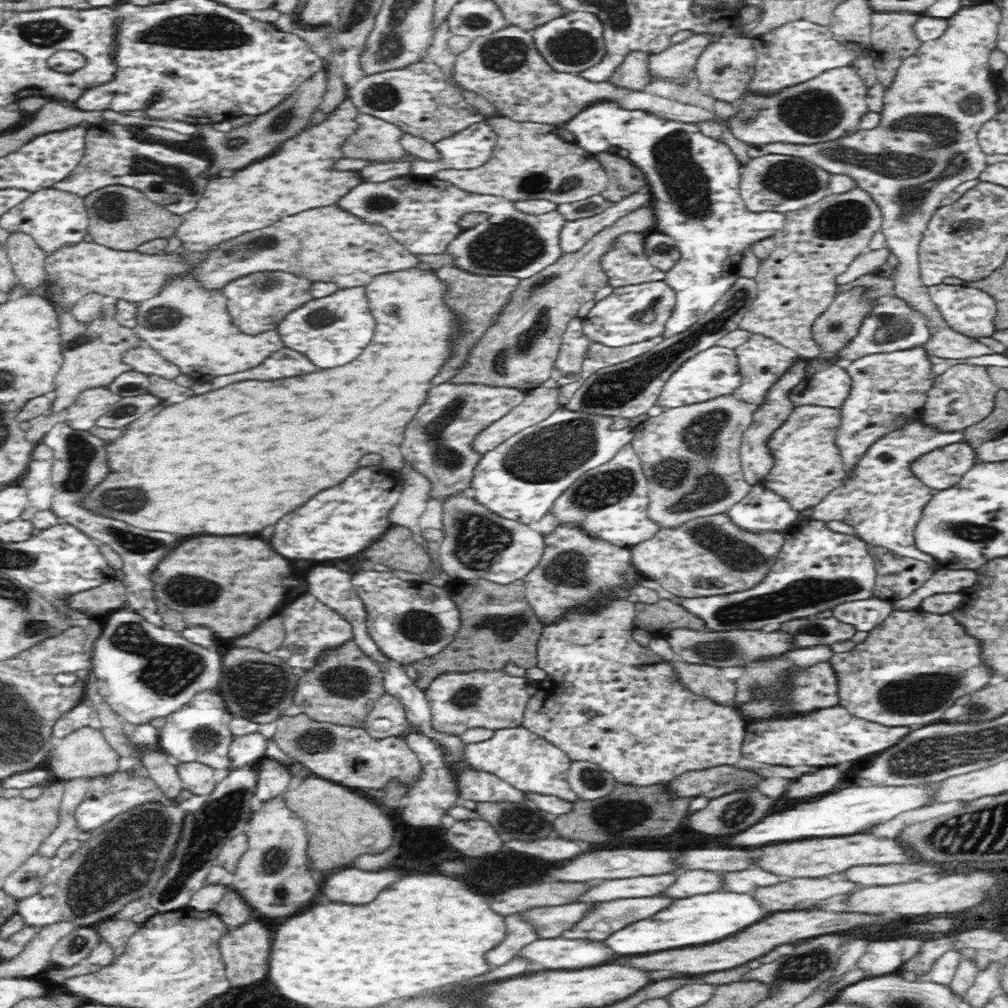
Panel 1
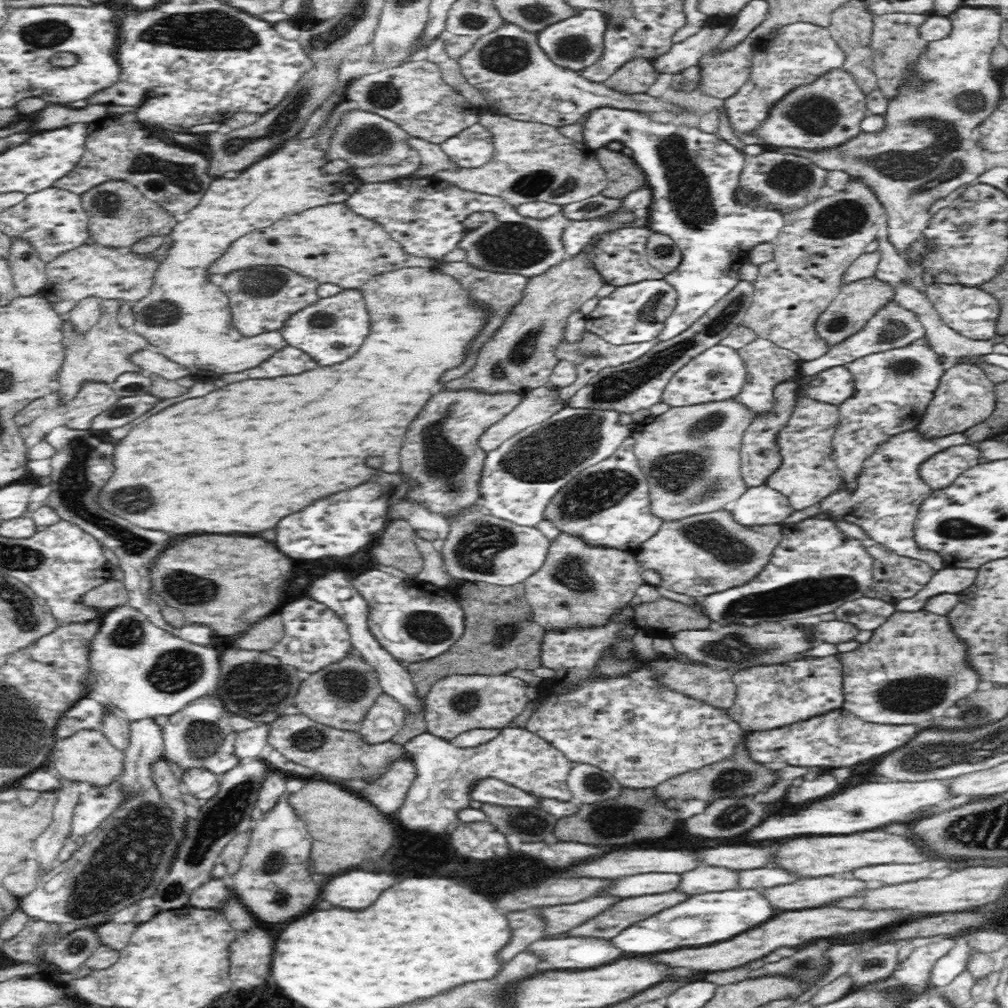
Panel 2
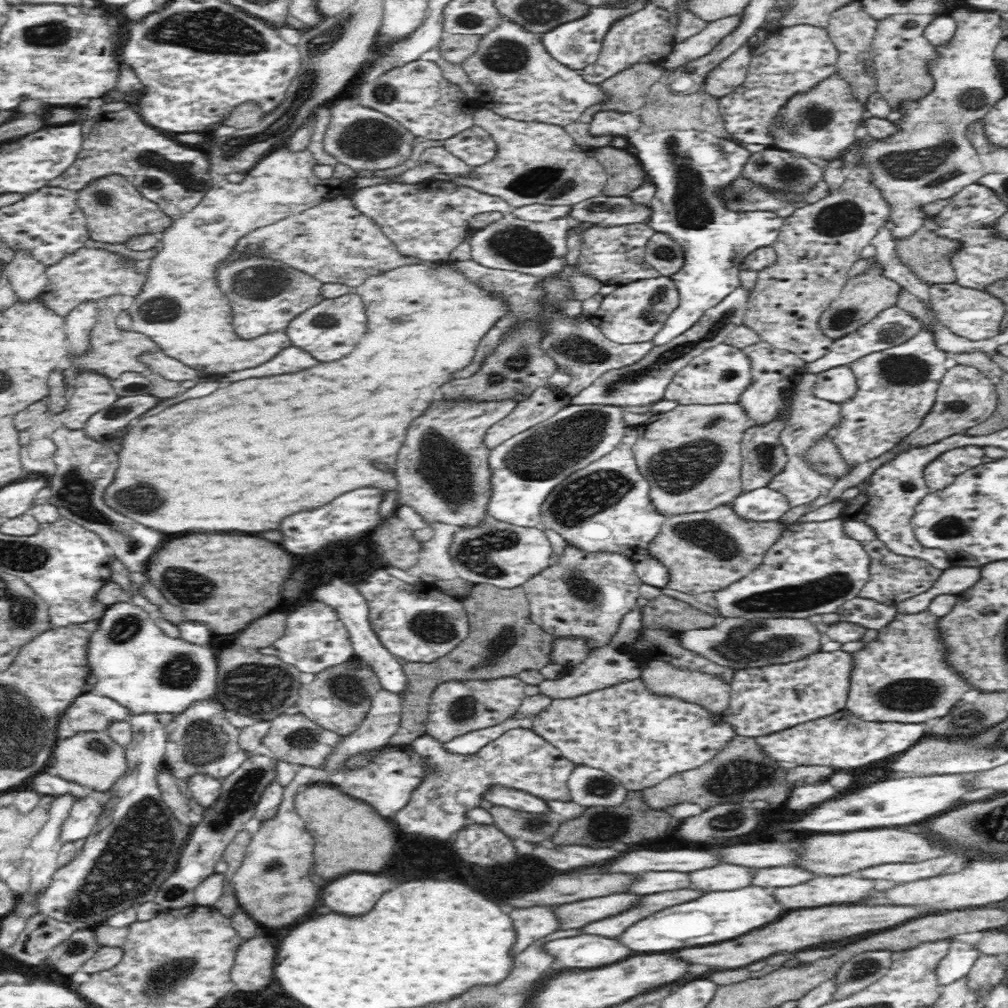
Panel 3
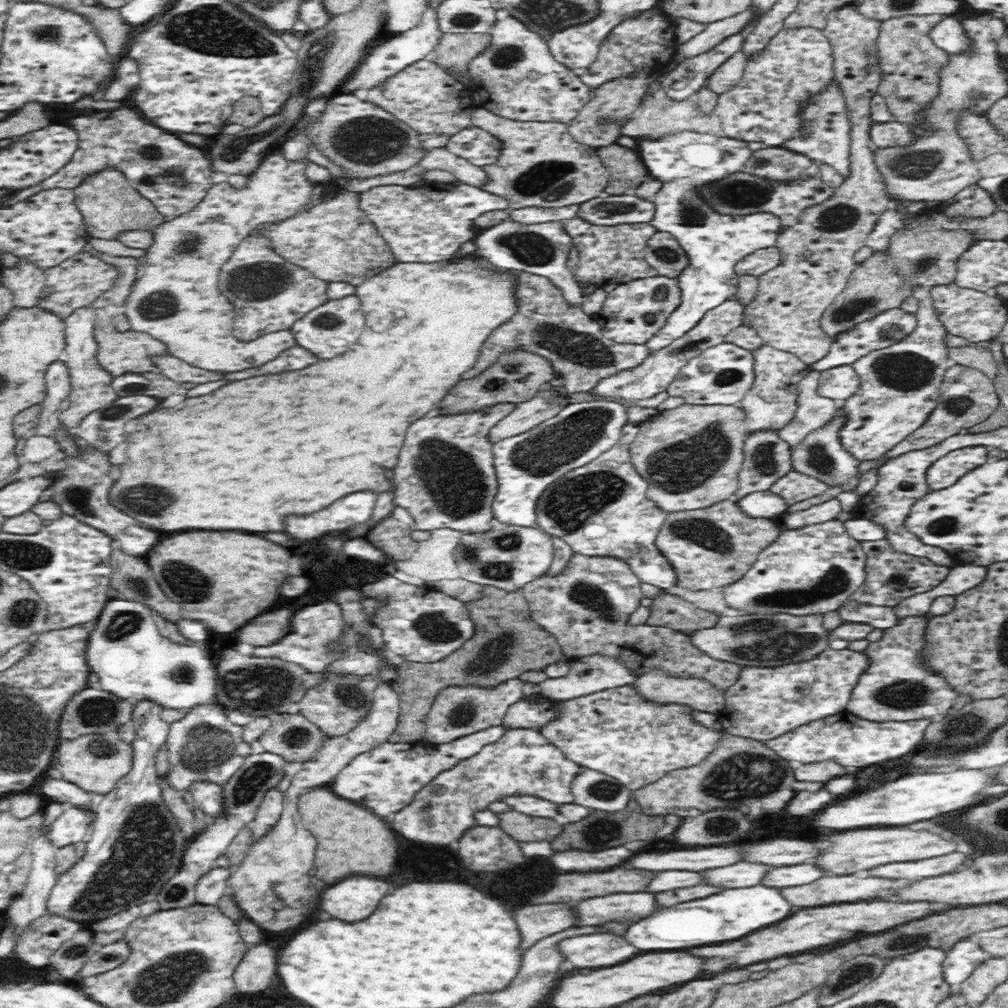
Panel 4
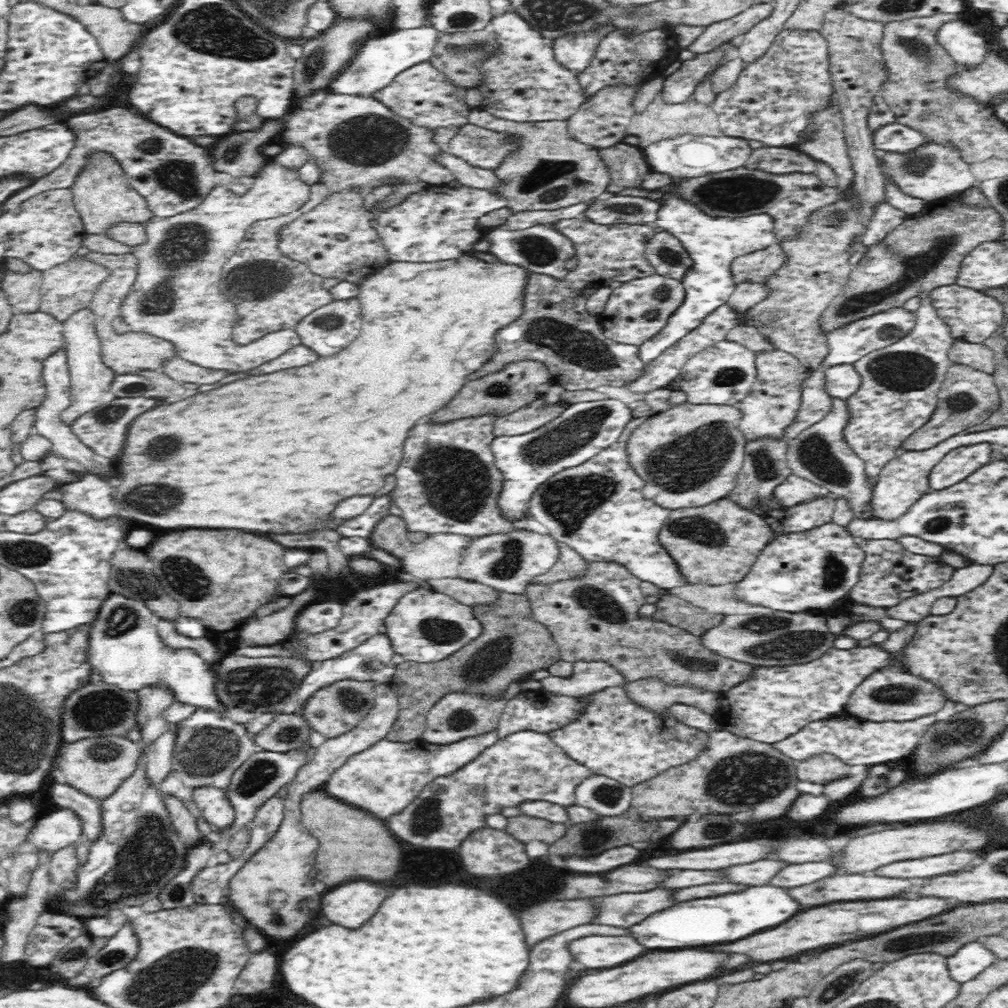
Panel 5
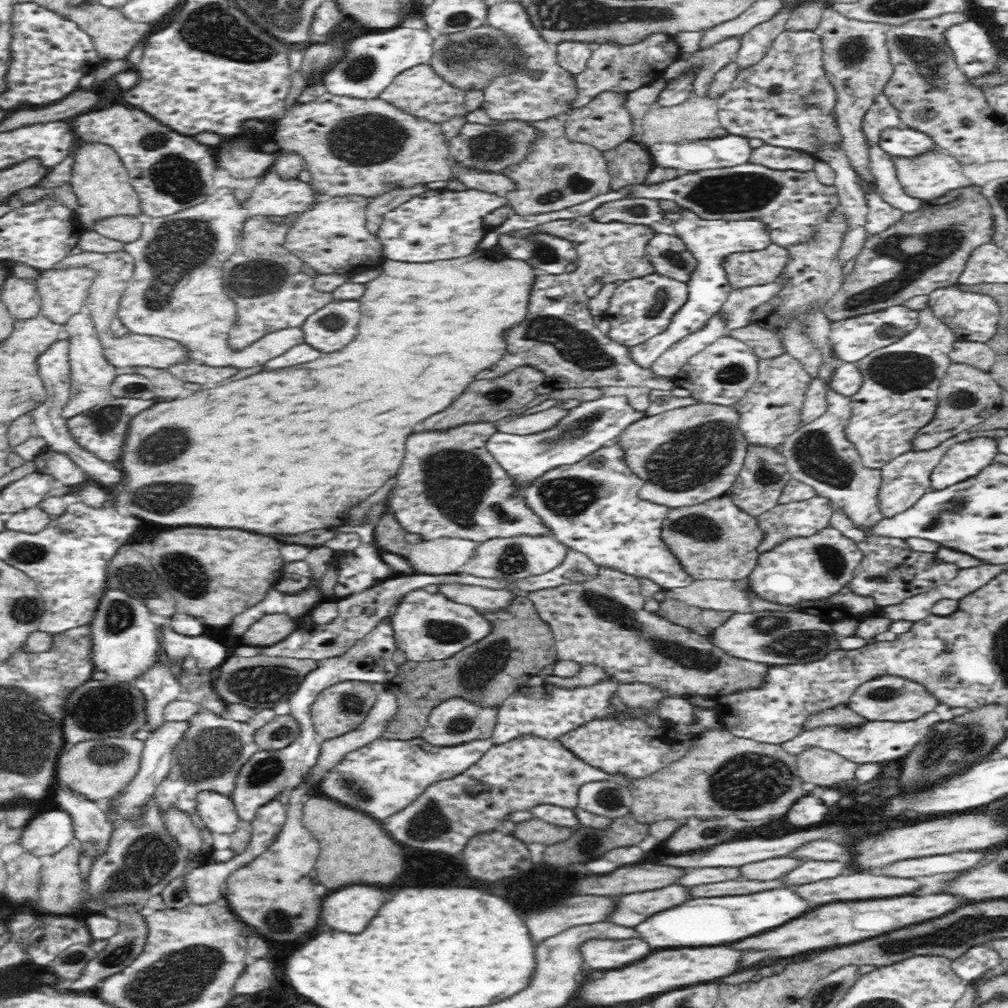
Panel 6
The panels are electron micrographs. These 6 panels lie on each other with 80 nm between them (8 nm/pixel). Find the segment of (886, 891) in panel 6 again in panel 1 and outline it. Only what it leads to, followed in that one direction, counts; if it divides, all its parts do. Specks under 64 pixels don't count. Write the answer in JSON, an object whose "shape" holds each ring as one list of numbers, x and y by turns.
{"shape":[[792,878,774,886,760,886,754,890,754,900,768,912,782,910,804,910,818,900,828,900,832,896,852,892,850,882,832,882,828,878]]}

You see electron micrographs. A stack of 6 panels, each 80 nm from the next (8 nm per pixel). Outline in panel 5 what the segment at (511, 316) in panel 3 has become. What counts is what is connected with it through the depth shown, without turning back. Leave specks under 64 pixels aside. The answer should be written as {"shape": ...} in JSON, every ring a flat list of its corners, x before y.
{"shape":[[585,216,564,219,554,223,556,229,562,231,573,243,578,264,563,280,556,280,545,274,528,272,523,290,523,307,521,315,496,332,494,352,476,372,468,374,468,380,477,379,492,371,500,370,507,362,518,359,538,359,544,362,550,371,551,384,558,384,566,390,594,390,604,384,623,386,634,380,642,371,644,361,640,357,638,345,620,344,603,333,599,317,591,315,585,309,585,299,582,291,590,287,606,287,610,282,628,282,635,278,646,278,656,274,656,269,646,260,645,249,656,230,648,224,594,224]]}

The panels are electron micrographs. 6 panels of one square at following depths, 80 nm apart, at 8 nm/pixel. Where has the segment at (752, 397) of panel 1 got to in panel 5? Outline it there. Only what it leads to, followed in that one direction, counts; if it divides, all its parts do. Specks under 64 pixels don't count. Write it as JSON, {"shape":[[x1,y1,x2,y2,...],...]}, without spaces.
{"shape":[[766,349,755,352,755,369,757,370,757,377,753,384,753,390,740,402,734,404,743,414,739,429,742,431,746,440,756,440,756,438,783,438,783,432,795,422,801,403,801,382,805,378,808,378,810,372,805,369,800,360,794,355,778,349]]}

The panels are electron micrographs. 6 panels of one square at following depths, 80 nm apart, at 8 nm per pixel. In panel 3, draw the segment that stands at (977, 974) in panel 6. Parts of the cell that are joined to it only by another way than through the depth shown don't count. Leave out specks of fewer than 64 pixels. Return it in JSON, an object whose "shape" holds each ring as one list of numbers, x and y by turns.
{"shape":[[959,937,953,941,949,955,938,962,934,968,935,977,940,987,952,984,959,978,967,976,969,970,977,959,978,953,965,938]]}

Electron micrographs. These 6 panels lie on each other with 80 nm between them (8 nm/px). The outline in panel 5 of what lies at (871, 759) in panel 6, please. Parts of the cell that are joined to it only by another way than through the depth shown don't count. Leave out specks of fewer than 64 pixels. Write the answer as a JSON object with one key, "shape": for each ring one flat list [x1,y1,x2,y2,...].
{"shape":[[846,712,844,716,809,722,799,731,771,745,792,761,804,762,820,754,834,754,844,764,860,764,870,768,875,764,886,764,890,760,911,756,924,732,935,722,934,714,906,722,872,722]]}

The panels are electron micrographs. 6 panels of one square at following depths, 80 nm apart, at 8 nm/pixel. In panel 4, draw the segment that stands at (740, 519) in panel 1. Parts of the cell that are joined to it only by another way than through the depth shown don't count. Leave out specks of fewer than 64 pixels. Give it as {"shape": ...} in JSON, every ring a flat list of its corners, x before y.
{"shape":[[770,489,745,494,735,501,736,507,750,518,779,518,787,512,788,504]]}

